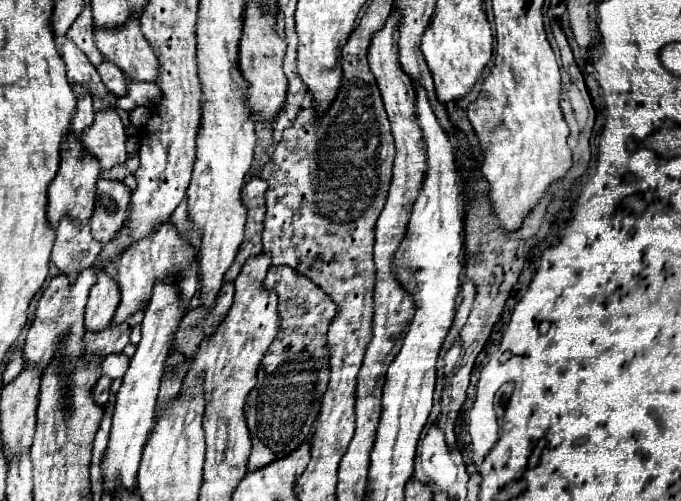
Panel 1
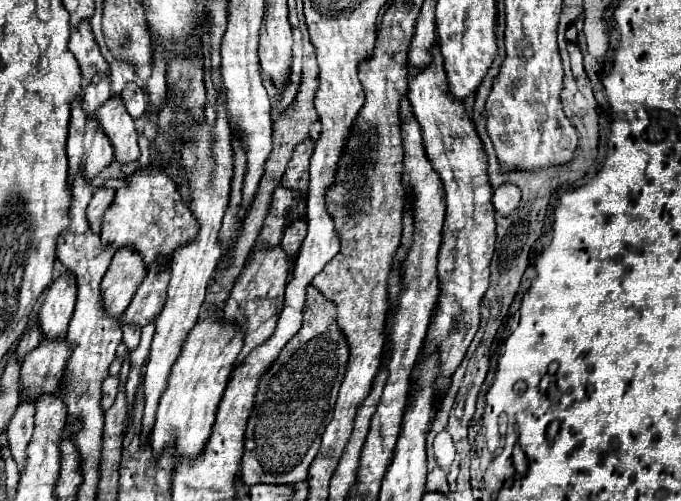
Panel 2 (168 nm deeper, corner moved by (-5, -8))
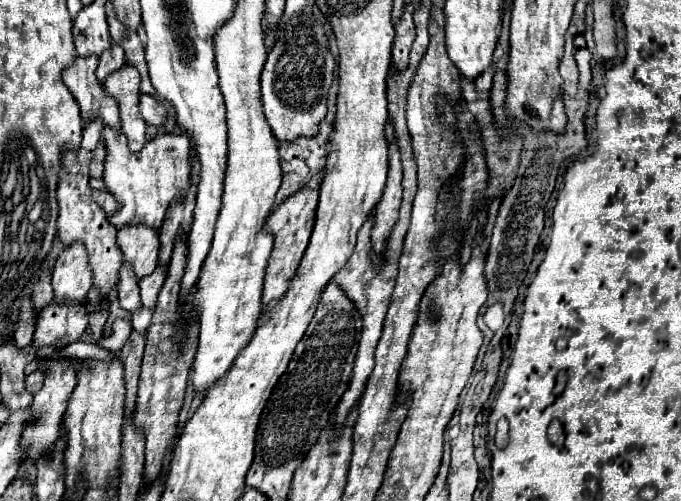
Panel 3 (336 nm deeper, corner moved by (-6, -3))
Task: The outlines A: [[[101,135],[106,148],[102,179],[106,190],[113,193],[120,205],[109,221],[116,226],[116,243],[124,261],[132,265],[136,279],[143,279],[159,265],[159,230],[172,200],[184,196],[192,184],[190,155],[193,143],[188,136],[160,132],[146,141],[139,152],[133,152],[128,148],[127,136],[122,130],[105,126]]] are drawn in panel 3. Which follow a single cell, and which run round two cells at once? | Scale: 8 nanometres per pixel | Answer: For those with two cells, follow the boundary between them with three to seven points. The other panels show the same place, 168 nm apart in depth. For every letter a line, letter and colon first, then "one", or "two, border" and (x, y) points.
A: two, border (116, 228), (127, 223), (142, 222), (158, 230)

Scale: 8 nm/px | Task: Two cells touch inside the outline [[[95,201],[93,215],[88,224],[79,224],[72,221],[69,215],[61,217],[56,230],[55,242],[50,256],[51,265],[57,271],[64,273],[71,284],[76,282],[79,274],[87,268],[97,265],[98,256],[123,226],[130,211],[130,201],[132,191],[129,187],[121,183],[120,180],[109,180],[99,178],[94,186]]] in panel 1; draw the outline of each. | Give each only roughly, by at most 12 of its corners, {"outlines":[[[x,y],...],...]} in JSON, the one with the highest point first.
{"outlines":[[[99,178],[93,238],[105,246],[125,226],[132,191]],[[61,217],[50,262],[72,284],[104,245],[89,224]]]}

